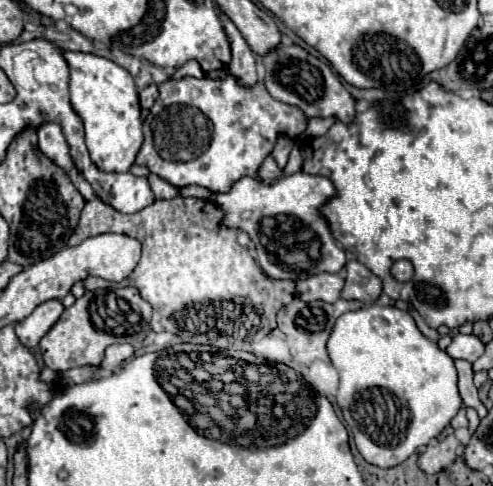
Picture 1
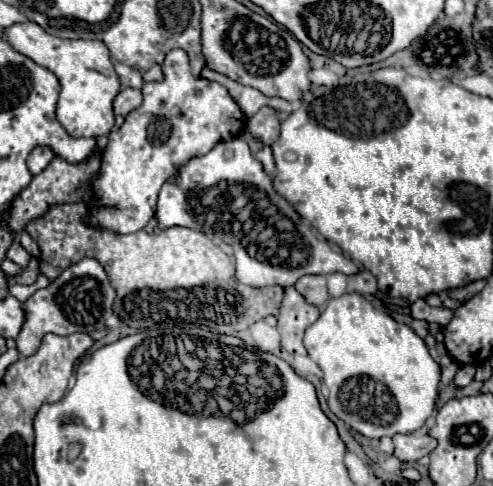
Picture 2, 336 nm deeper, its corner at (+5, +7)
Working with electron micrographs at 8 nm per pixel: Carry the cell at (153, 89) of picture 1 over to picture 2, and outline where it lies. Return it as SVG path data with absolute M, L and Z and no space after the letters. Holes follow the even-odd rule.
M122 88L120 94L114 100L114 112L116 114L130 114L132 110L136 110L142 104L142 92L136 88Z

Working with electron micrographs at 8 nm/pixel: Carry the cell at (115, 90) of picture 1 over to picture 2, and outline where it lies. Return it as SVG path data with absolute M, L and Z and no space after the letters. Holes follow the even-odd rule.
M34 22L10 26L6 30L6 40L18 52L58 76L62 90L56 118L72 138L98 138L110 134L114 126L114 98L120 92L120 80L110 62L108 48L100 40L64 40L48 34Z

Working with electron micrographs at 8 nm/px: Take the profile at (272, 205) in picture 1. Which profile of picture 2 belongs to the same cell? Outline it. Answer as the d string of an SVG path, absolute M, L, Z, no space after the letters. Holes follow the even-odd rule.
M242 138L216 144L206 156L190 160L174 180L168 180L160 190L160 208L156 206L156 218L160 228L186 226L204 234L208 232L208 228L218 228L216 232L222 242L228 242L234 248L236 278L246 286L280 284L282 288L286 288L294 286L296 280L306 274L356 274L360 270L350 258L334 252L328 244L324 244L324 240L320 240L308 226L302 224L302 218L292 208L292 204L288 204L288 200L276 194L272 178L264 172L262 164L250 154L250 148Z

